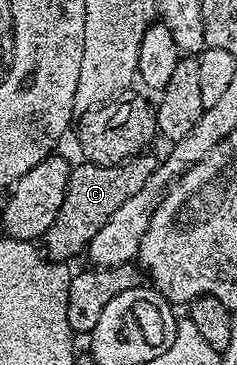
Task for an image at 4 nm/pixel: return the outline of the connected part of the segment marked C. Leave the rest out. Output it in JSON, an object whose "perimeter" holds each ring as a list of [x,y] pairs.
{"perimeter":[[[146,151],[133,157],[124,165],[90,165],[88,163],[74,164],[69,170],[67,187],[63,207],[59,207],[59,215],[55,215],[55,223],[47,227],[43,238],[44,252],[49,260],[58,263],[72,262],[72,257],[77,257],[86,252],[95,239],[95,231],[103,228],[103,223],[143,188],[143,183],[151,179],[151,171],[158,167],[158,158],[152,157],[152,152]]]}

